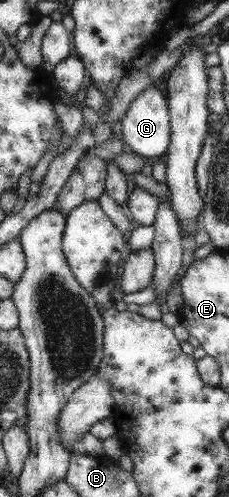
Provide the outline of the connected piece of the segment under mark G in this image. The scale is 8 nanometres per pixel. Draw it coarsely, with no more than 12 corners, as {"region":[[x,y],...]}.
{"region":[[154,84],[131,104],[118,131],[133,153],[167,155],[169,100]]}

